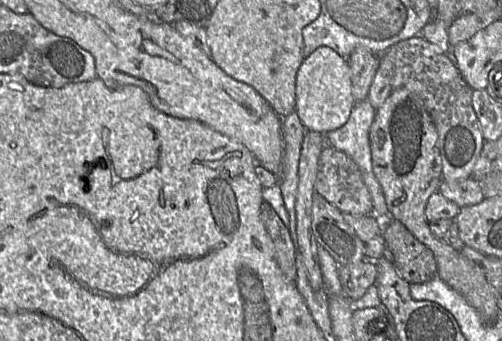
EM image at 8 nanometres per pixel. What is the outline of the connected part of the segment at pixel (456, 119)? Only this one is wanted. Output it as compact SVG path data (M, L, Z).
M421 35L399 41L381 55L389 56L394 64L392 90L404 87L416 94L436 127L442 180L459 181L471 178L485 139L472 106L474 90L463 79L455 63L438 46Z

